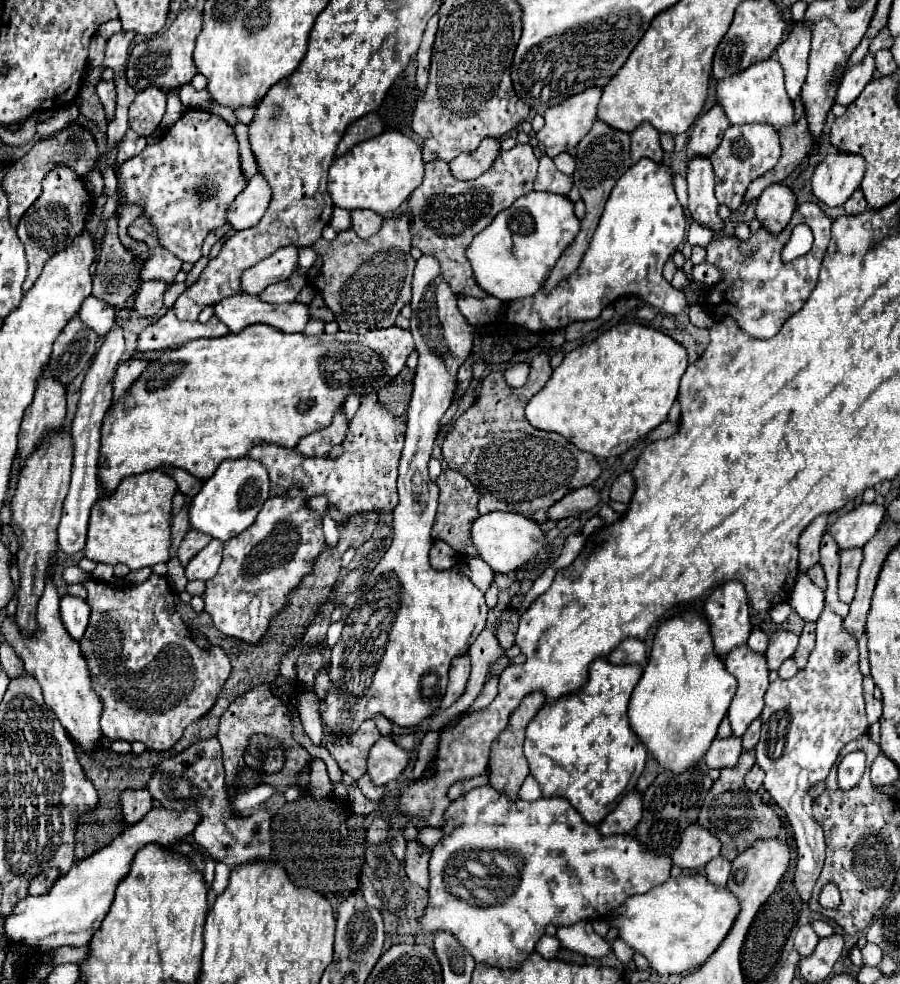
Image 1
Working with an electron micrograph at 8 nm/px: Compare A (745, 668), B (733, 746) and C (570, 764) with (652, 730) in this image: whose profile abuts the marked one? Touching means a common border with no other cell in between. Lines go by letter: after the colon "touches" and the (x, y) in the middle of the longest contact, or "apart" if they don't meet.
A: touches (736, 687)
B: touches (709, 746)
C: touches (628, 715)

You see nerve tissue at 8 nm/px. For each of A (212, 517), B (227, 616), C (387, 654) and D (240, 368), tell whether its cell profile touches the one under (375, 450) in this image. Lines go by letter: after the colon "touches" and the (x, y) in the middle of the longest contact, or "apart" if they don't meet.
A: touches (266, 468)
B: touches (291, 487)
C: touches (397, 467)
D: touches (271, 443)

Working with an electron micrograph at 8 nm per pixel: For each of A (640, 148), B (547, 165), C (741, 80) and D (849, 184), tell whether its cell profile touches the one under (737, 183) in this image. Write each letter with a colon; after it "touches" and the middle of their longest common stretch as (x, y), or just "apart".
A: apart
B: apart
C: touches (757, 123)
D: apart

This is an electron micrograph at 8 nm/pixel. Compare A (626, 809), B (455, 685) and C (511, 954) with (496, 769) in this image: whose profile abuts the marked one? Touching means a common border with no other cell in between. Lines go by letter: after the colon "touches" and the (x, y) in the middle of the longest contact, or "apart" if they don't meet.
A: apart
B: apart
C: touches (502, 792)

